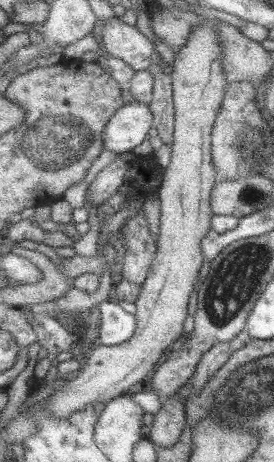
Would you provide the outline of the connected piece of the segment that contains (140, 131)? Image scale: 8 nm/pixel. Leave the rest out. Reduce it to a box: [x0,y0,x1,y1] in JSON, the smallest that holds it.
[105,99,156,156]

